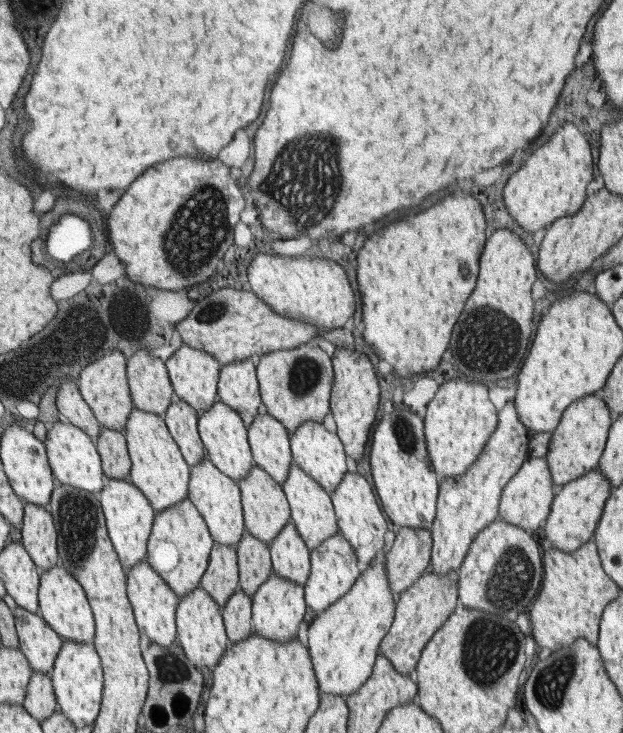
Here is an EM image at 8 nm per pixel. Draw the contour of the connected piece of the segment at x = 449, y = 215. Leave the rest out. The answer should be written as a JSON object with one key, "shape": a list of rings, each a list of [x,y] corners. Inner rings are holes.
{"shape":[[[454,190],[434,206],[388,224],[364,240],[356,270],[366,327],[363,336],[380,360],[392,365],[396,376],[412,378],[414,372],[428,372],[438,366],[452,328],[477,286],[484,232],[482,203],[462,190]]]}

